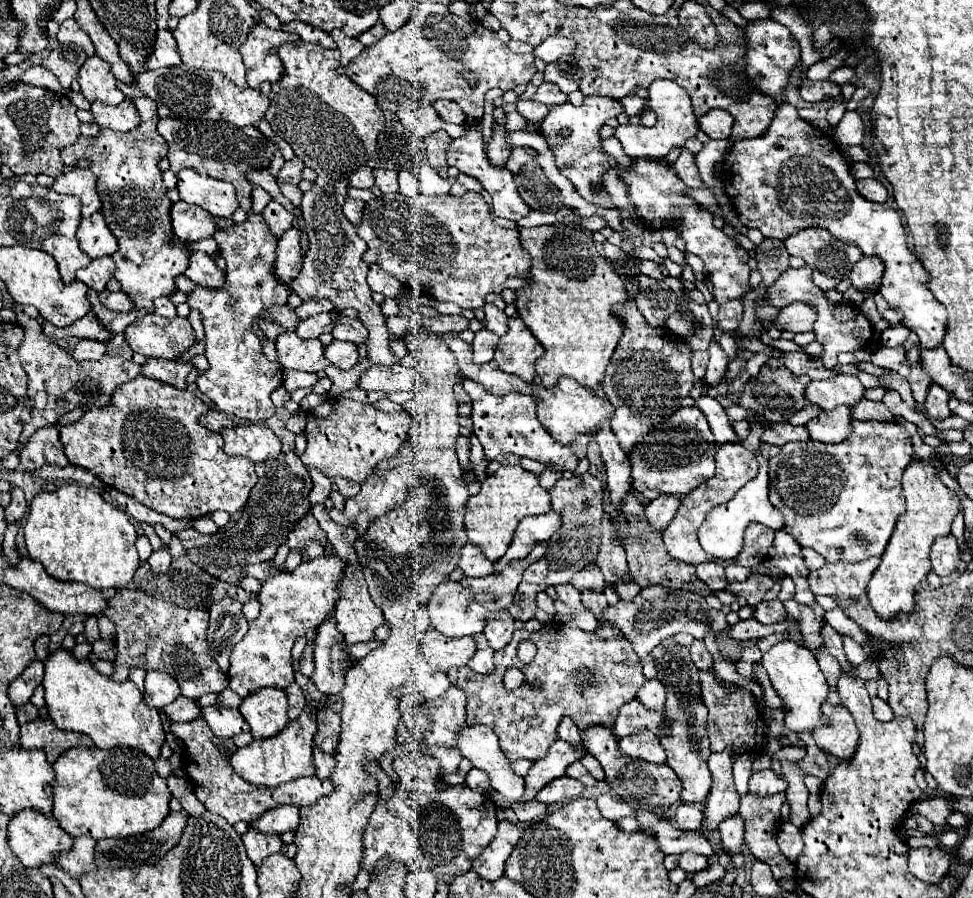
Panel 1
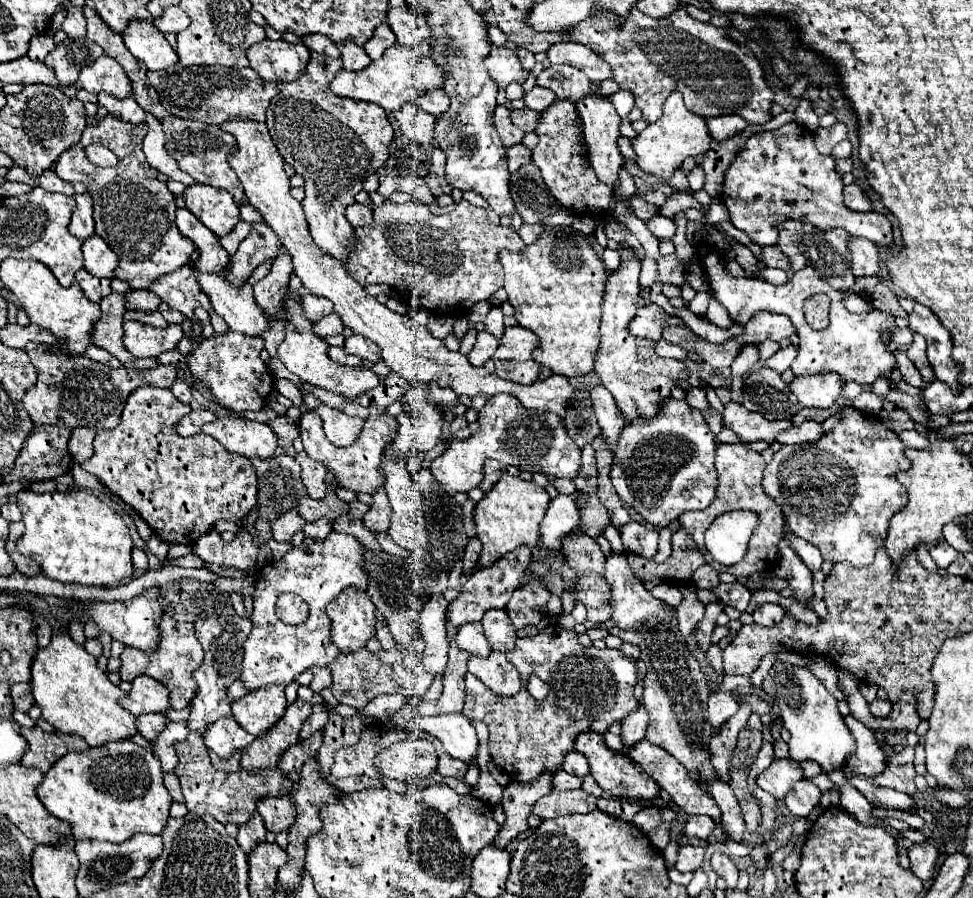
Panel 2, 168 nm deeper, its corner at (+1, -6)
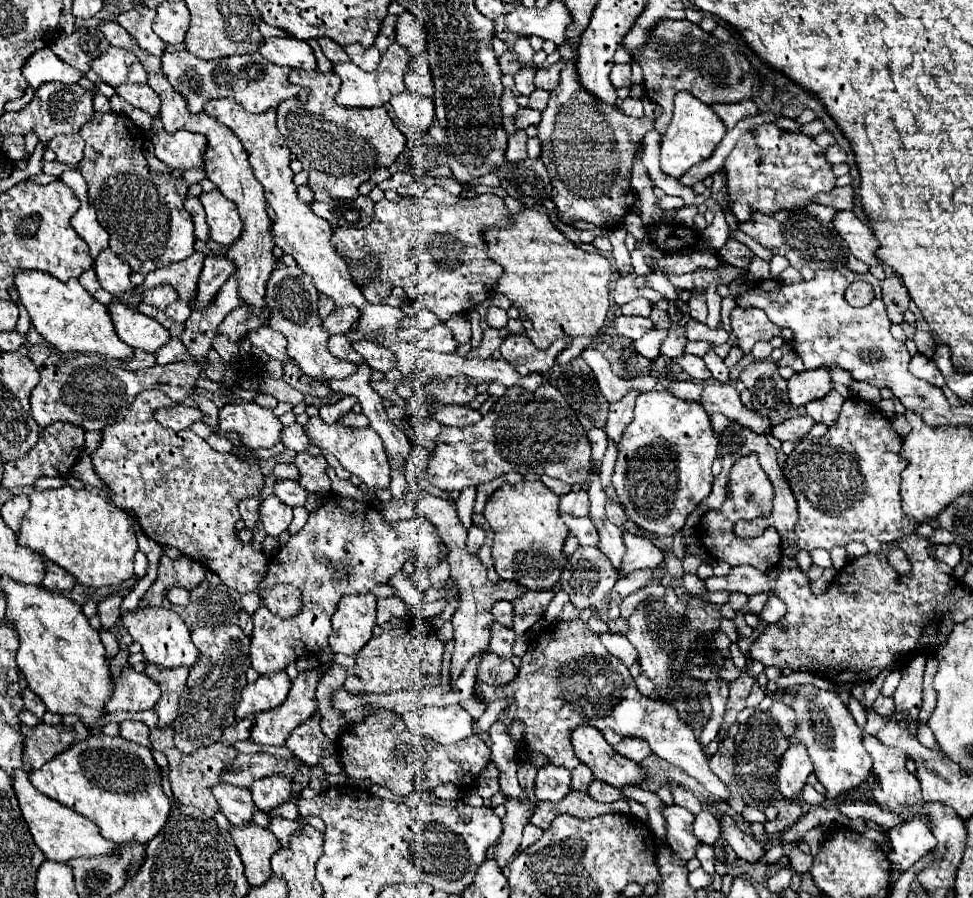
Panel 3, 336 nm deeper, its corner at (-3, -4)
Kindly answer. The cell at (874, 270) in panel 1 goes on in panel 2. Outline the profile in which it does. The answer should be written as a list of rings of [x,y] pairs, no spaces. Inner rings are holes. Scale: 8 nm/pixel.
[[[850,236],[848,246],[850,246],[850,254],[852,254],[852,272],[856,276],[874,276],[874,274],[878,274],[878,270],[880,270],[880,258],[878,256],[880,254],[870,240]]]

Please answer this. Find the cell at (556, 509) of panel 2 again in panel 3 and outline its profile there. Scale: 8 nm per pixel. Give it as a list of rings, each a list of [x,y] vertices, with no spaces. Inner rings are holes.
[[[584,490],[580,492],[568,492],[568,494],[562,494],[560,496],[560,514],[570,514],[574,518],[582,518],[582,516],[588,516],[588,508],[590,508],[590,502],[588,502],[588,494]]]

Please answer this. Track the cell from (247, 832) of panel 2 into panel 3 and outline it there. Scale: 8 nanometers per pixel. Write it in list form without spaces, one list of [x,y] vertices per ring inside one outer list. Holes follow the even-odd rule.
[[[220,784],[214,786],[214,796],[222,808],[222,814],[234,824],[234,826],[248,826],[252,824],[256,806],[252,800],[252,794],[248,788],[238,788],[232,784]]]

